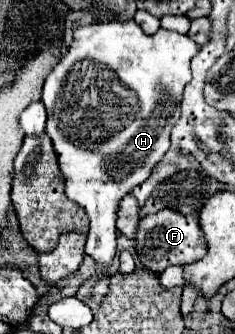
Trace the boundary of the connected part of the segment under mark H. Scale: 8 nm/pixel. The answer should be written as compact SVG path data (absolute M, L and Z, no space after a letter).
M110 21L110 23L94 23L88 27L80 27L74 31L74 41L68 47L68 51L62 55L60 63L52 69L52 73L46 77L46 81L68 81L68 113L66 115L50 115L48 113L48 121L46 121L46 135L52 139L54 143L54 151L58 155L58 163L60 169L64 173L66 179L66 197L72 199L74 203L78 203L80 207L84 207L88 219L90 219L90 231L88 231L88 239L86 239L86 253L98 263L98 281L94 285L94 293L90 295L92 303L100 305L104 295L108 293L110 287L110 267L112 267L112 259L116 255L116 213L118 213L118 203L124 195L128 195L136 185L140 185L142 181L146 181L154 169L154 165L164 157L164 153L170 147L170 129L176 125L176 121L180 119L180 101L182 101L182 91L186 87L186 83L192 79L190 75L190 61L192 57L200 51L200 45L196 45L192 39L188 39L188 35L180 35L176 31L168 31L168 29L158 29L154 35L146 35L134 21Z

